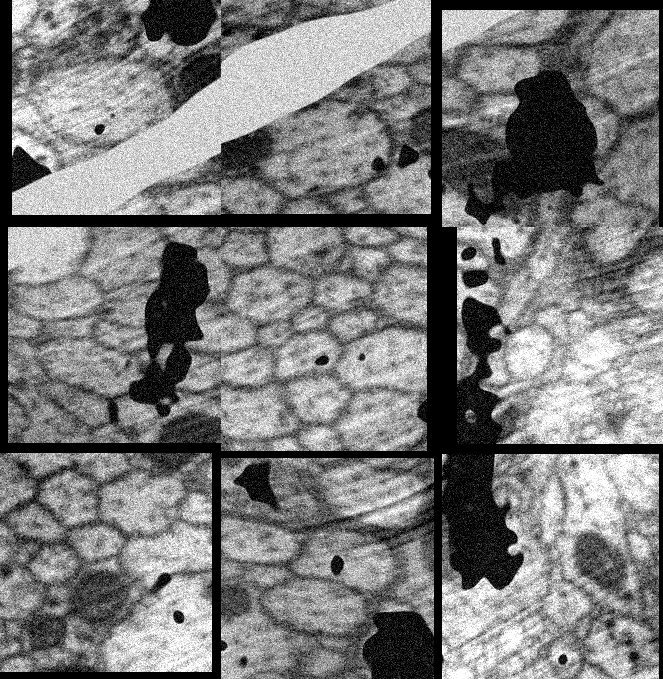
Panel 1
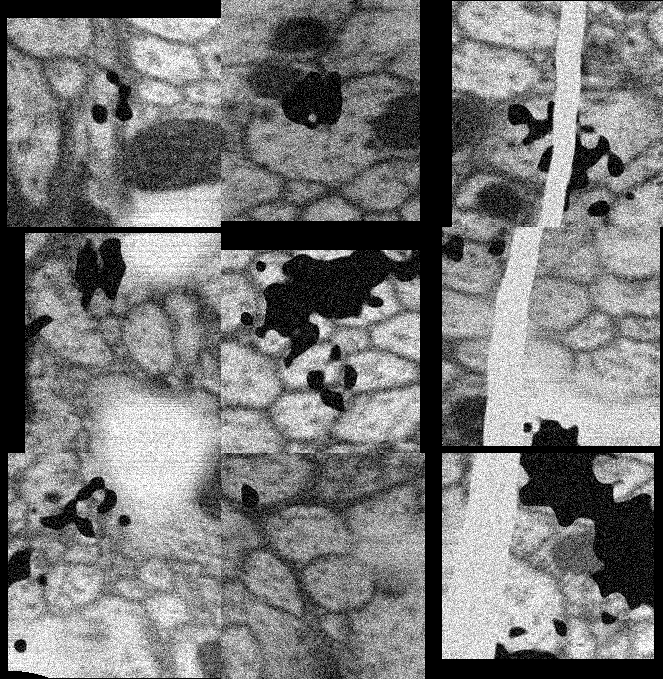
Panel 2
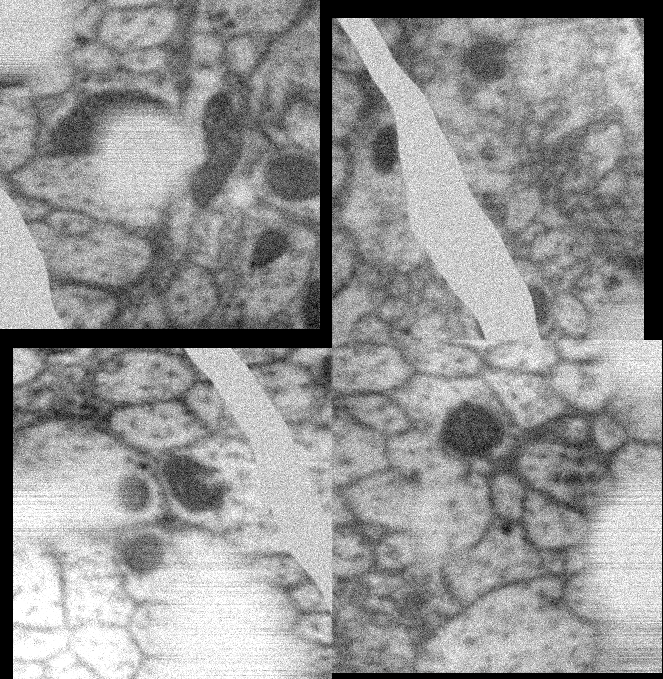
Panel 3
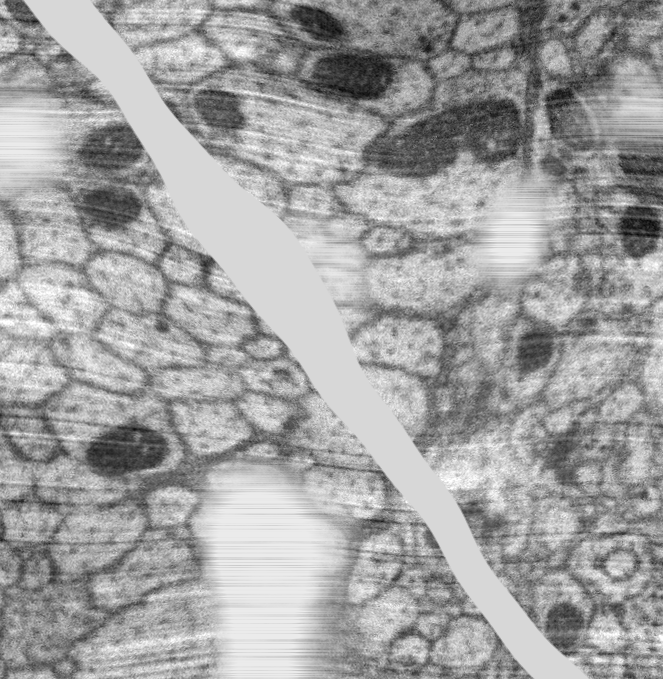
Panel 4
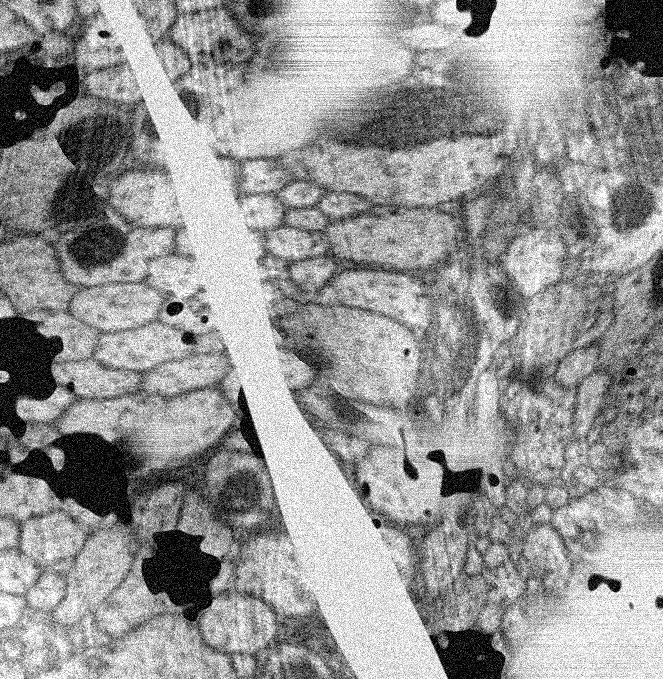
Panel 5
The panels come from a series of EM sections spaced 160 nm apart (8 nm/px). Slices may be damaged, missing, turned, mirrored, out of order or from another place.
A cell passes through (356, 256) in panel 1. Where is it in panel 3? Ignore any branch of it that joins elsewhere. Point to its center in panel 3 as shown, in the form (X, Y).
(324, 629)

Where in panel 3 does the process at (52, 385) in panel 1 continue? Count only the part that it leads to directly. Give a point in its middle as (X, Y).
(375, 410)

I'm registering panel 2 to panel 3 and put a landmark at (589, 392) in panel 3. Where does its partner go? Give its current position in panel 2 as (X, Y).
(321, 424)

